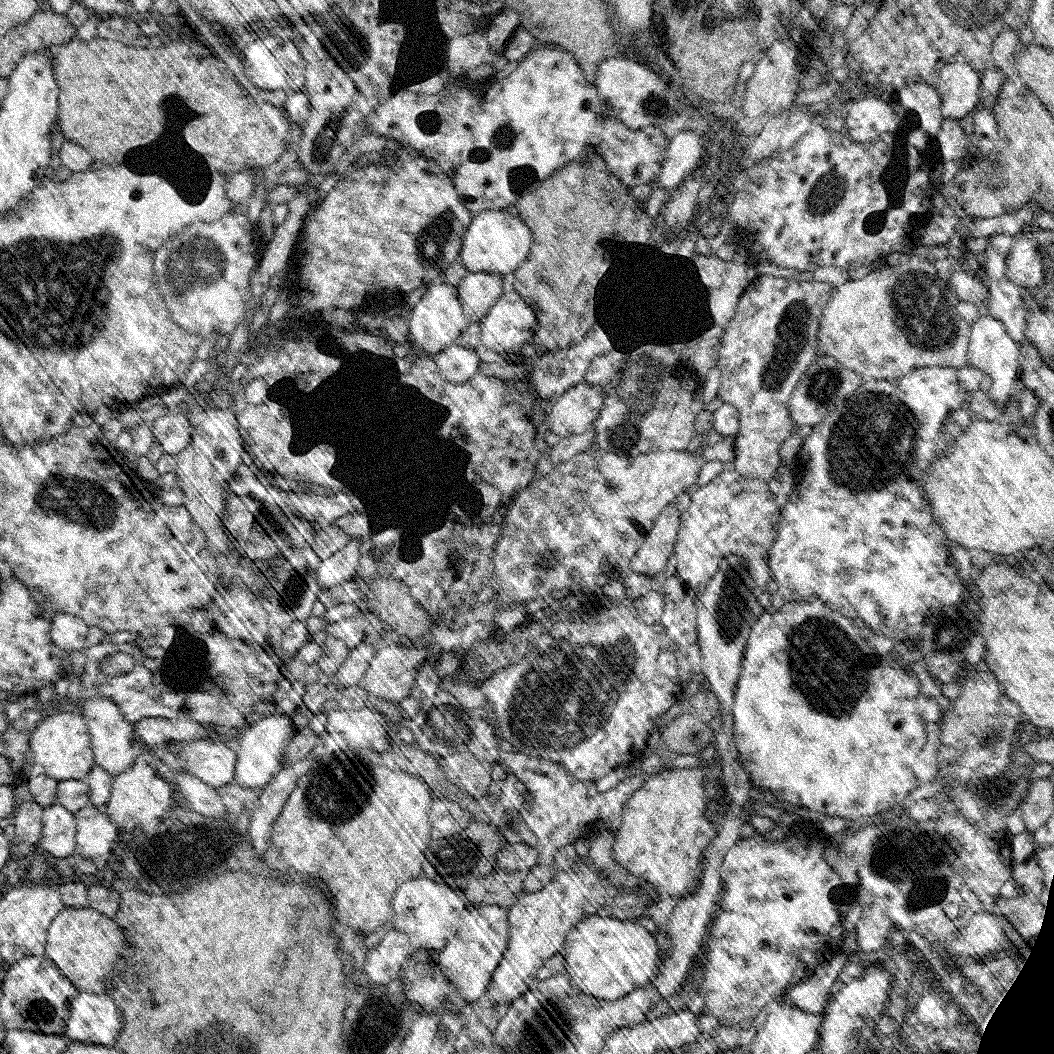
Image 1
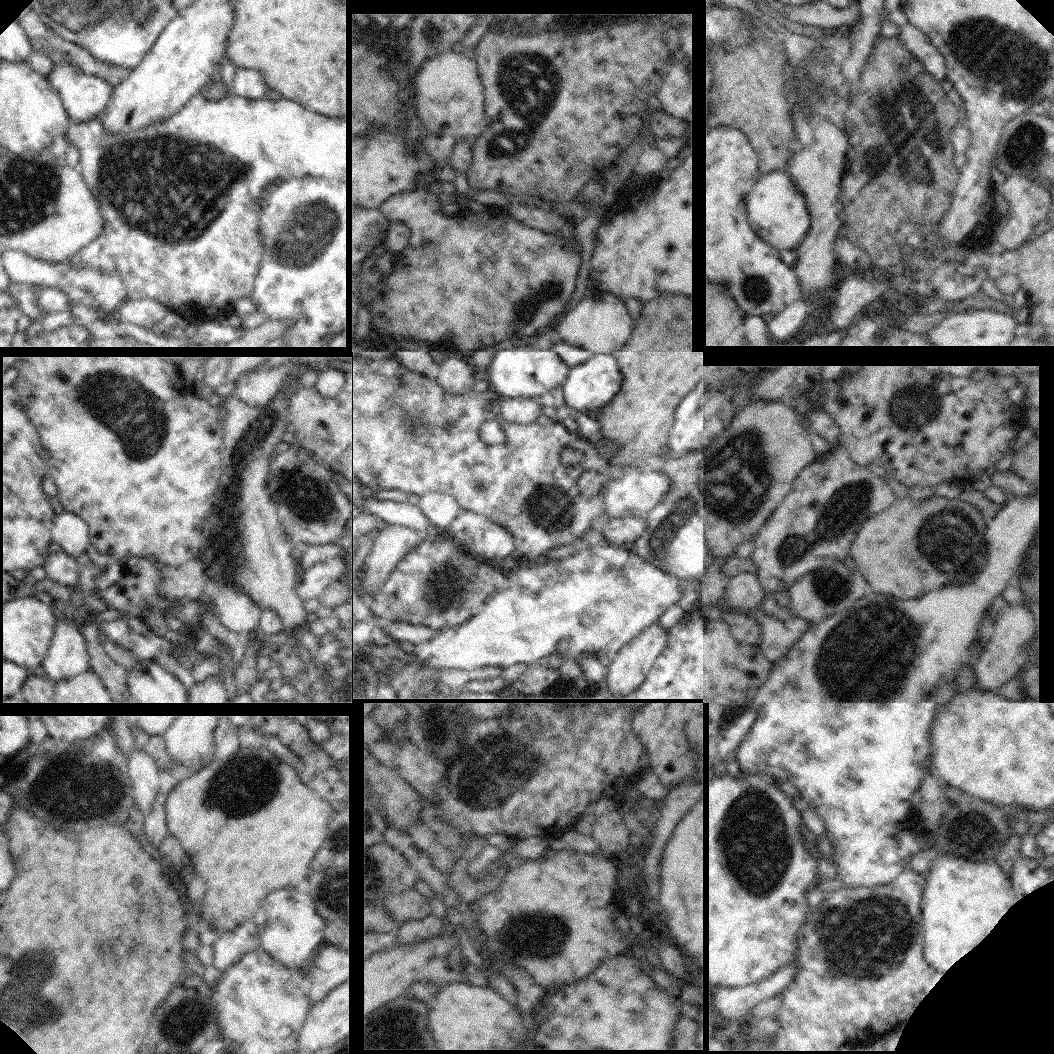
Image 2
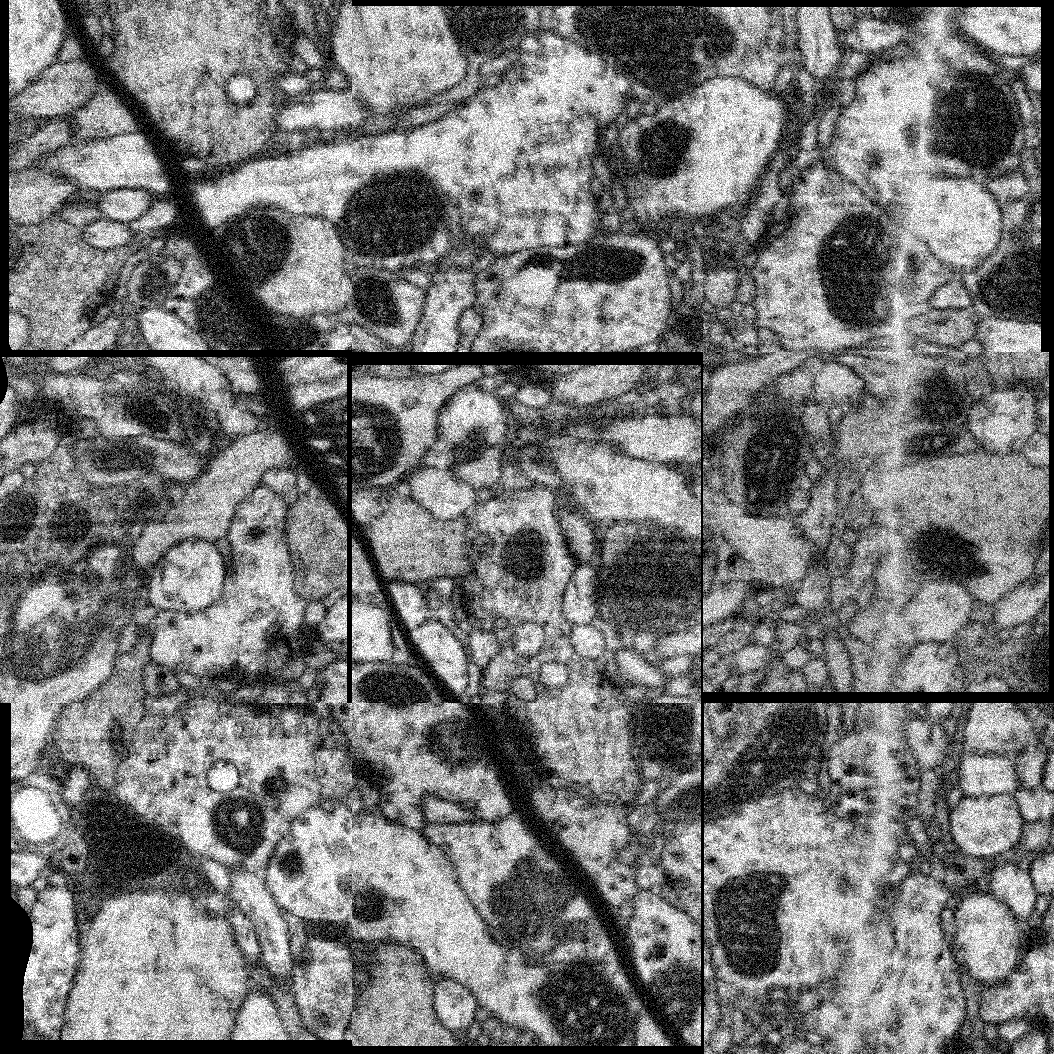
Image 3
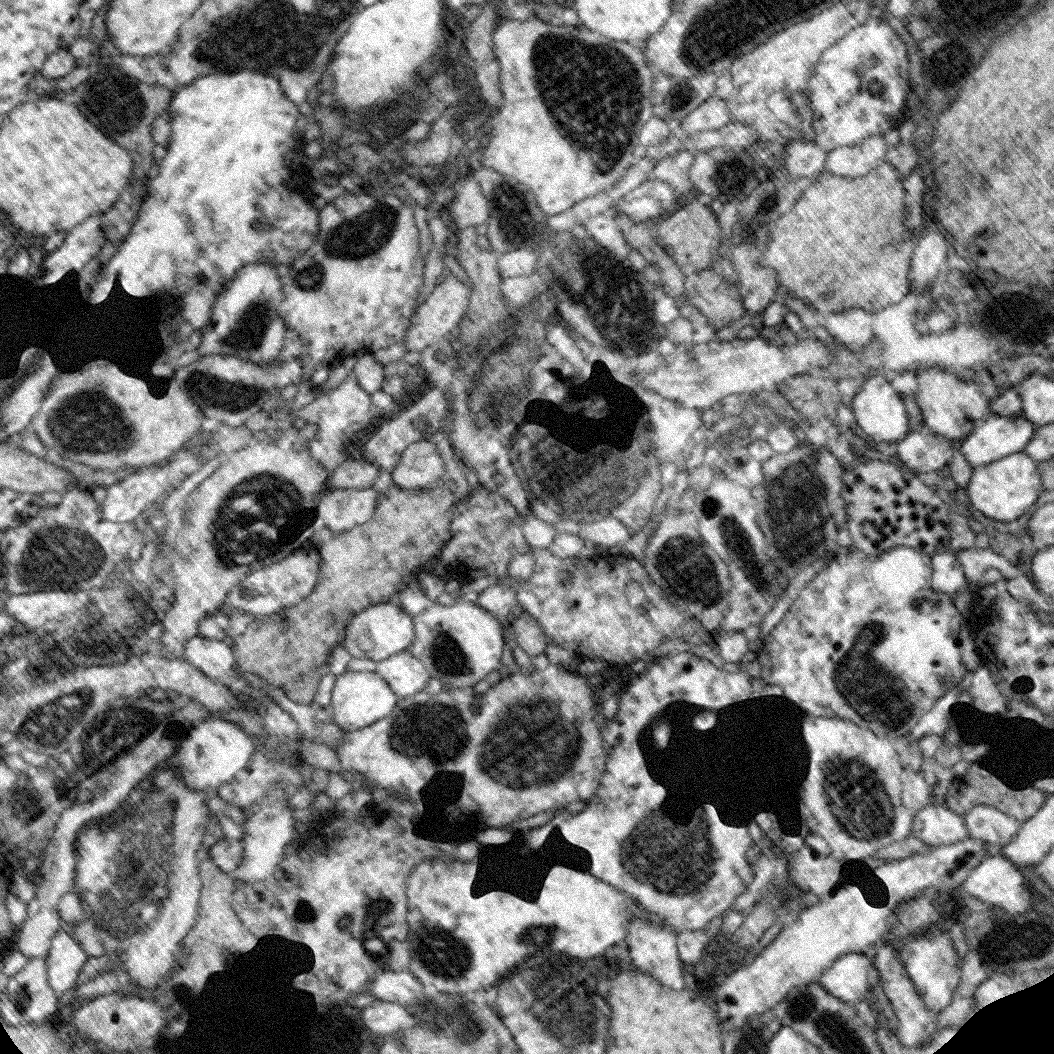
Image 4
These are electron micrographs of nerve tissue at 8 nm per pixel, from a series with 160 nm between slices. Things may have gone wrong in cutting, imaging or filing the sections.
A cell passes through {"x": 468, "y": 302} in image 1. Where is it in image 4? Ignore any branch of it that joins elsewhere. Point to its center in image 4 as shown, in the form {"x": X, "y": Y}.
{"x": 406, "y": 675}

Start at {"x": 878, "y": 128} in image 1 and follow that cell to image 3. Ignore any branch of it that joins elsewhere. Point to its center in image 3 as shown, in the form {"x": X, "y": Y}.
{"x": 164, "y": 331}

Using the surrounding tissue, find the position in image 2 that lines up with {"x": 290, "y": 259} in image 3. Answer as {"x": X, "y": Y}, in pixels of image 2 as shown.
{"x": 907, "y": 555}

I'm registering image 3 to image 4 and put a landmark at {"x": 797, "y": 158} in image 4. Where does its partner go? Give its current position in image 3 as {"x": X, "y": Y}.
{"x": 1007, "y": 415}

